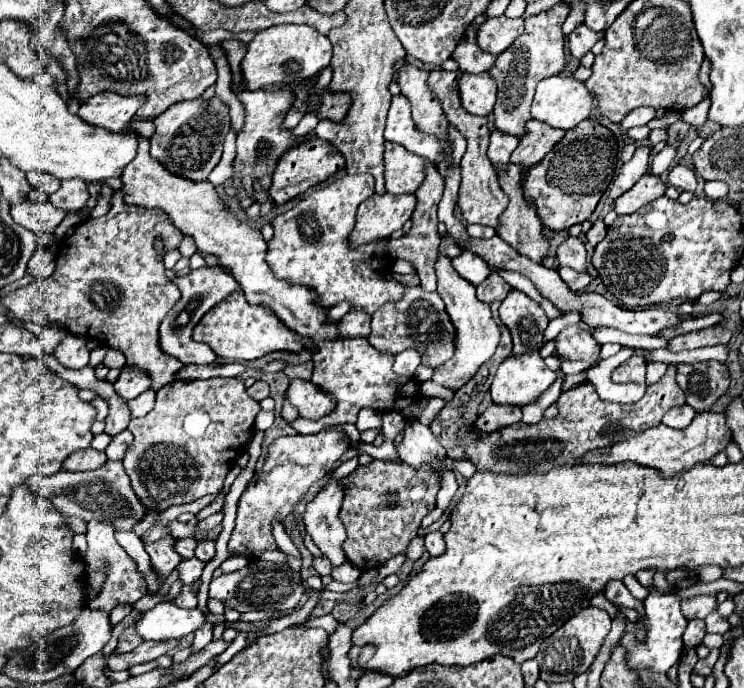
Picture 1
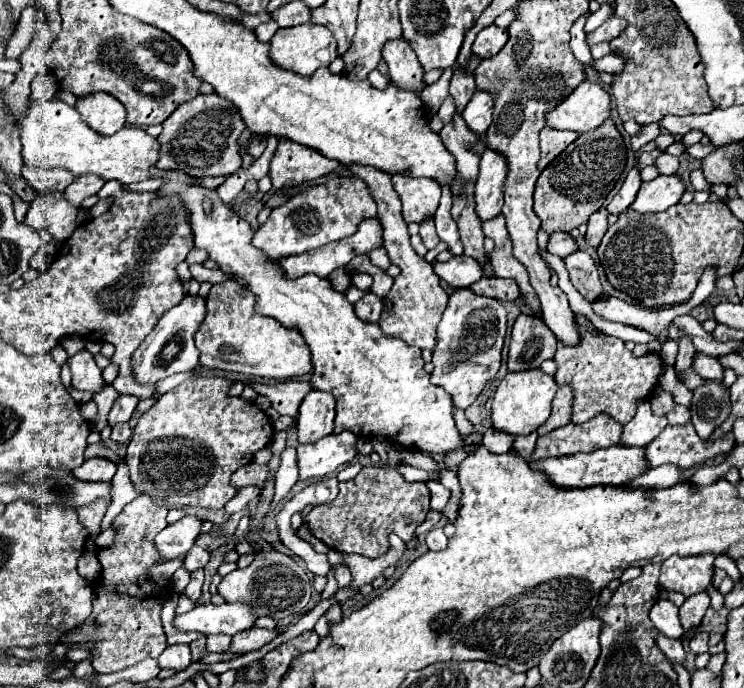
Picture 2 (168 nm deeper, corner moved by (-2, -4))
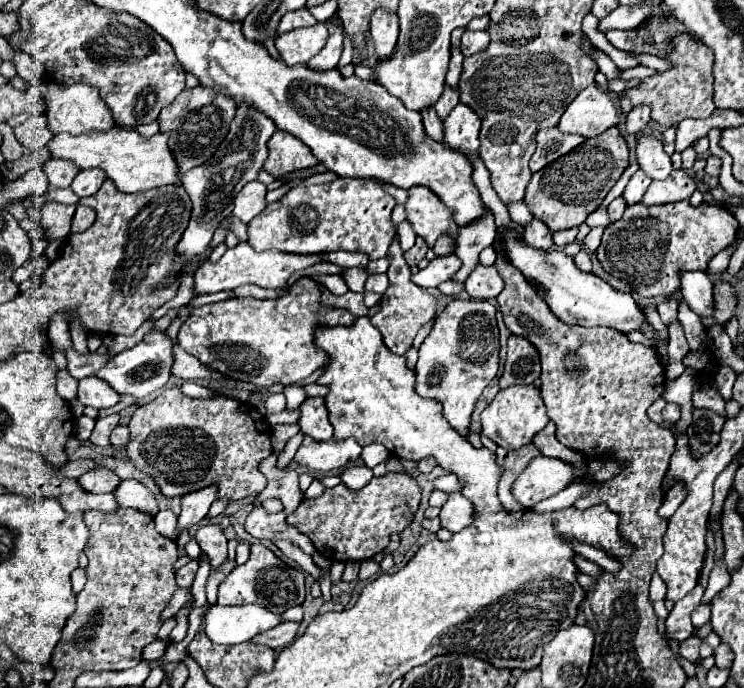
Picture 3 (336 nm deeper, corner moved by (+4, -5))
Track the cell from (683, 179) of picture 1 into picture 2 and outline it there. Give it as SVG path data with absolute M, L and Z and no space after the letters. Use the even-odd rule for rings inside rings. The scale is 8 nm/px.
M660 153L656 157L654 165L656 165L660 175L674 175L678 171L678 167L680 167L680 161L678 161L678 157L674 157L670 153Z

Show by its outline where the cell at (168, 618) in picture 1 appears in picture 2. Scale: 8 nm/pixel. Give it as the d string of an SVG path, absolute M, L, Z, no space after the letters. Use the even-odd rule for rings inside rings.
M222 603L222 605L202 605L194 607L188 613L182 613L174 619L174 625L180 631L198 631L204 635L224 633L236 635L248 631L256 623L254 611L244 603Z

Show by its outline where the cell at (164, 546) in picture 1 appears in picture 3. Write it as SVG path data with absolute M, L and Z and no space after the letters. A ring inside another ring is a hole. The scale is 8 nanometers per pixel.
M208 486L204 490L196 490L196 492L182 496L182 512L178 516L178 526L176 526L178 536L184 530L190 530L196 524L200 524L204 520L204 516L208 514L210 504L214 500L216 500L216 488L214 486Z

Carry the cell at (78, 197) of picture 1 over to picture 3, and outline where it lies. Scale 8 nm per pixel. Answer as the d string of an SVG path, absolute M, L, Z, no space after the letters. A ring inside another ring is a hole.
M98 168L80 170L76 174L76 178L72 180L70 188L74 190L74 194L78 194L80 198L84 198L84 196L90 196L90 194L98 192L100 186L104 184L104 180L106 180L106 174L102 174L102 170L98 170Z

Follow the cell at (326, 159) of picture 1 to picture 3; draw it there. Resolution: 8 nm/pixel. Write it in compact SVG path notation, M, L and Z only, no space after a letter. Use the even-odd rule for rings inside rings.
M276 130L274 136L268 142L268 158L264 162L264 170L272 174L274 178L282 178L286 174L314 168L318 160L310 152L308 146L304 146L298 138L284 134L282 130Z

